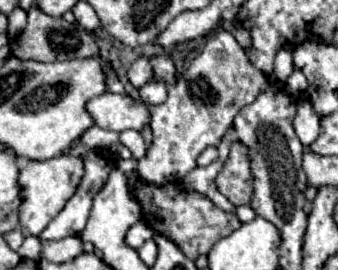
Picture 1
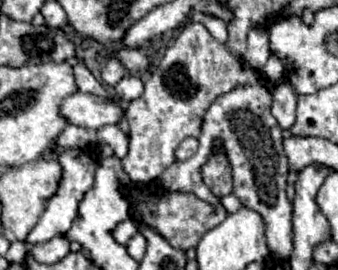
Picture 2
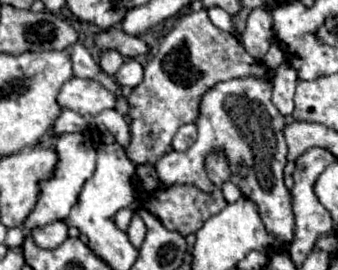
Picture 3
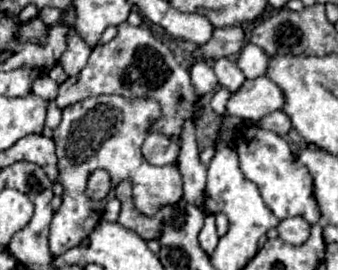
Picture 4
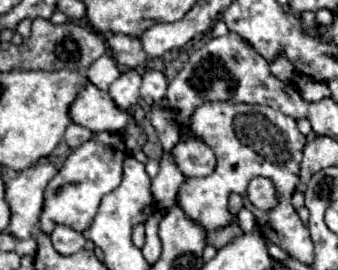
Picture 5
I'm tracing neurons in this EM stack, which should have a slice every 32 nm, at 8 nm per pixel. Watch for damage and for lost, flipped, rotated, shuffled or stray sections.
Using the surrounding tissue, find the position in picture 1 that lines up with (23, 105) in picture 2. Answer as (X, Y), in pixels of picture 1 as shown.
(46, 101)

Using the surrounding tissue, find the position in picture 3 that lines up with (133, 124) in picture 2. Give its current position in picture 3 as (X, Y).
(133, 111)

